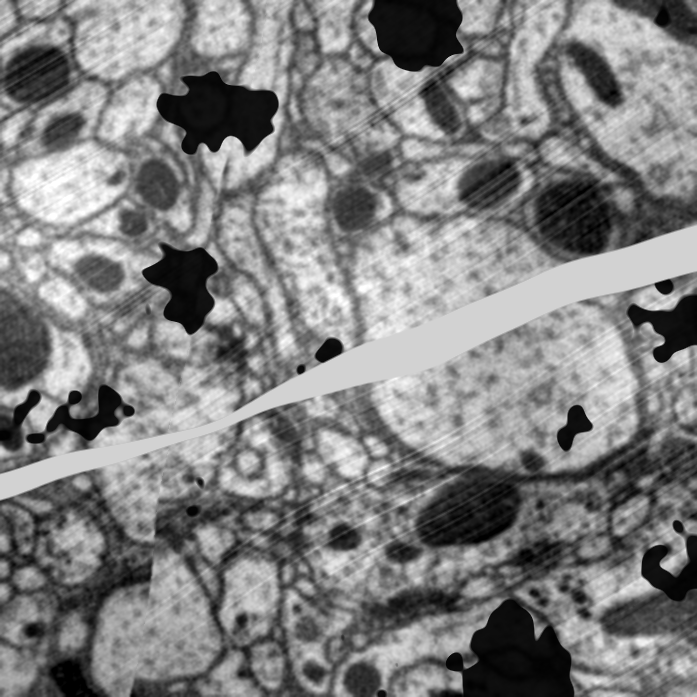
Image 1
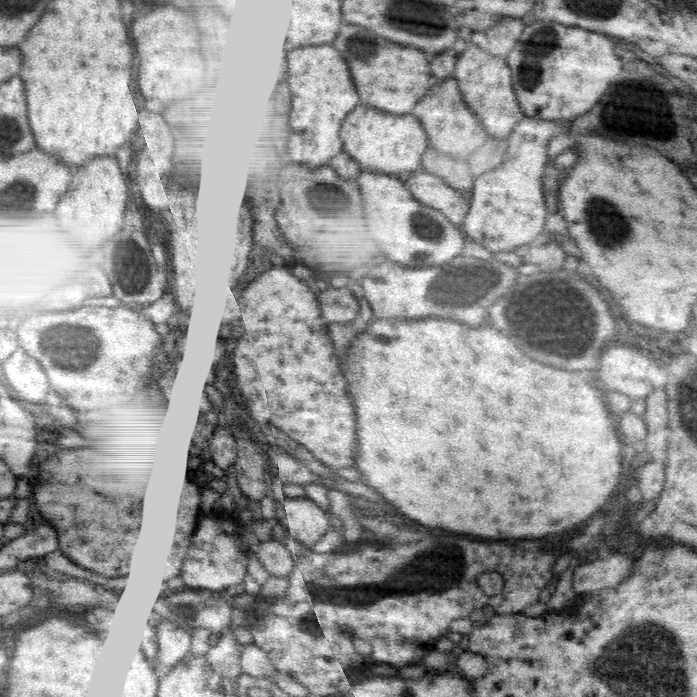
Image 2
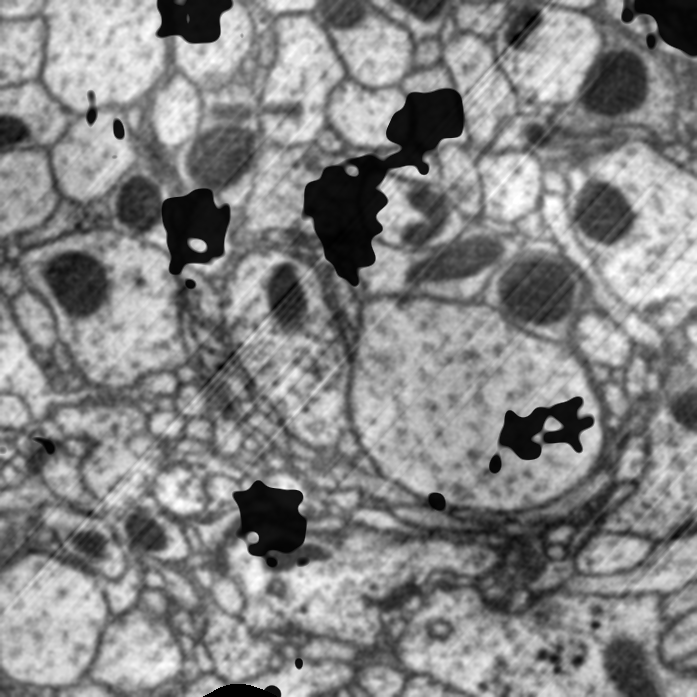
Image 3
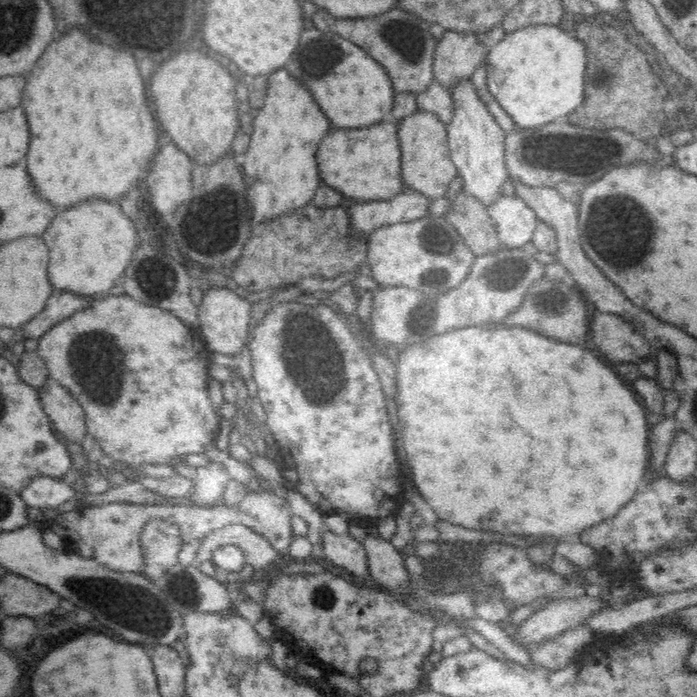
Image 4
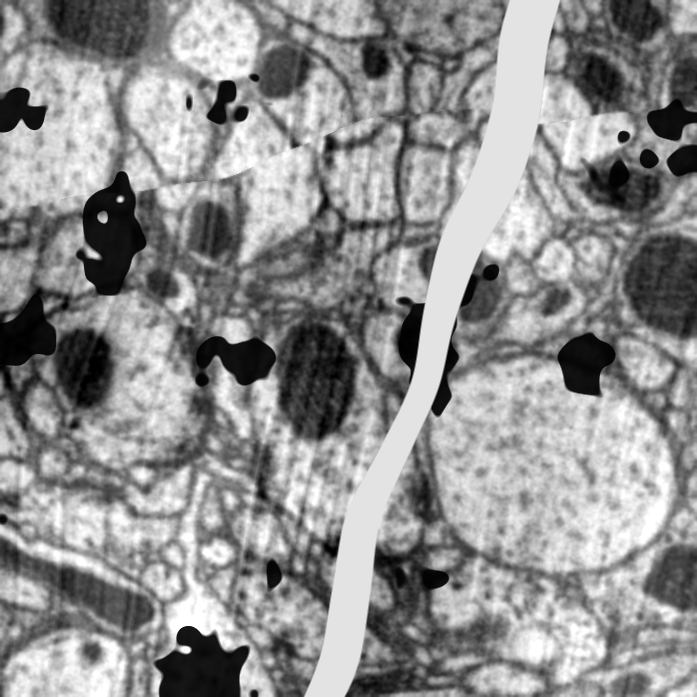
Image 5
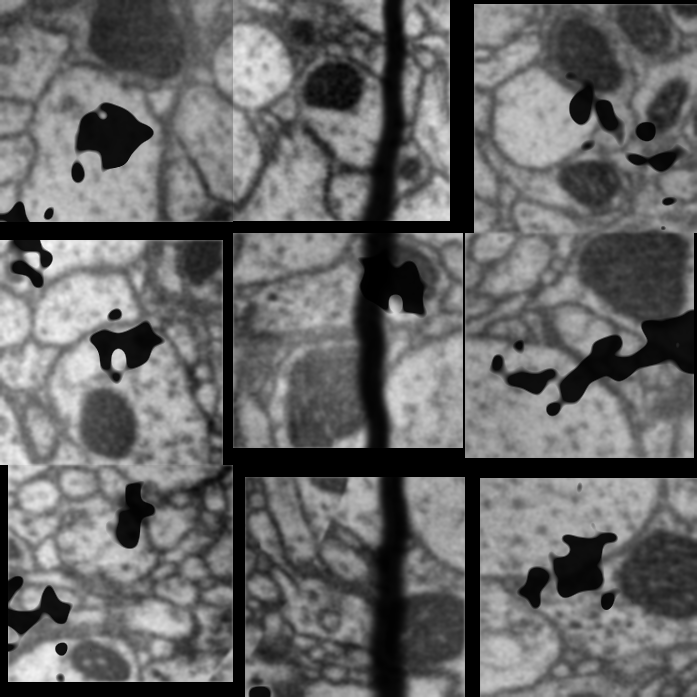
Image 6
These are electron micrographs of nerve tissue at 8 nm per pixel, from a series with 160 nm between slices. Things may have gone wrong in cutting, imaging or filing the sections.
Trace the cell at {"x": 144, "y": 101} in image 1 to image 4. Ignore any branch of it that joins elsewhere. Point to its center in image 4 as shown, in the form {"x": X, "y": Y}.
{"x": 90, "y": 246}

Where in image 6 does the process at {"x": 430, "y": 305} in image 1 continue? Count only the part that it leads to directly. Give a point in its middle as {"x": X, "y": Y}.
{"x": 503, "y": 449}

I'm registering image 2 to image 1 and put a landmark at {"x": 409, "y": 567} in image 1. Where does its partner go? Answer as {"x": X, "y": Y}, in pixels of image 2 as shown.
{"x": 363, "y": 624}

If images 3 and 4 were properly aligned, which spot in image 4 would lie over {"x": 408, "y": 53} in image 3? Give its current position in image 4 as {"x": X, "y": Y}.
{"x": 393, "y": 83}

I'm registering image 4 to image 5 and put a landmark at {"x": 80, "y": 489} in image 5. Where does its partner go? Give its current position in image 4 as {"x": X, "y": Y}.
{"x": 113, "y": 506}

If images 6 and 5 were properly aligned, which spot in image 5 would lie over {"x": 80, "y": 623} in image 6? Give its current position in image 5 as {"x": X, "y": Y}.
{"x": 72, "y": 619}

